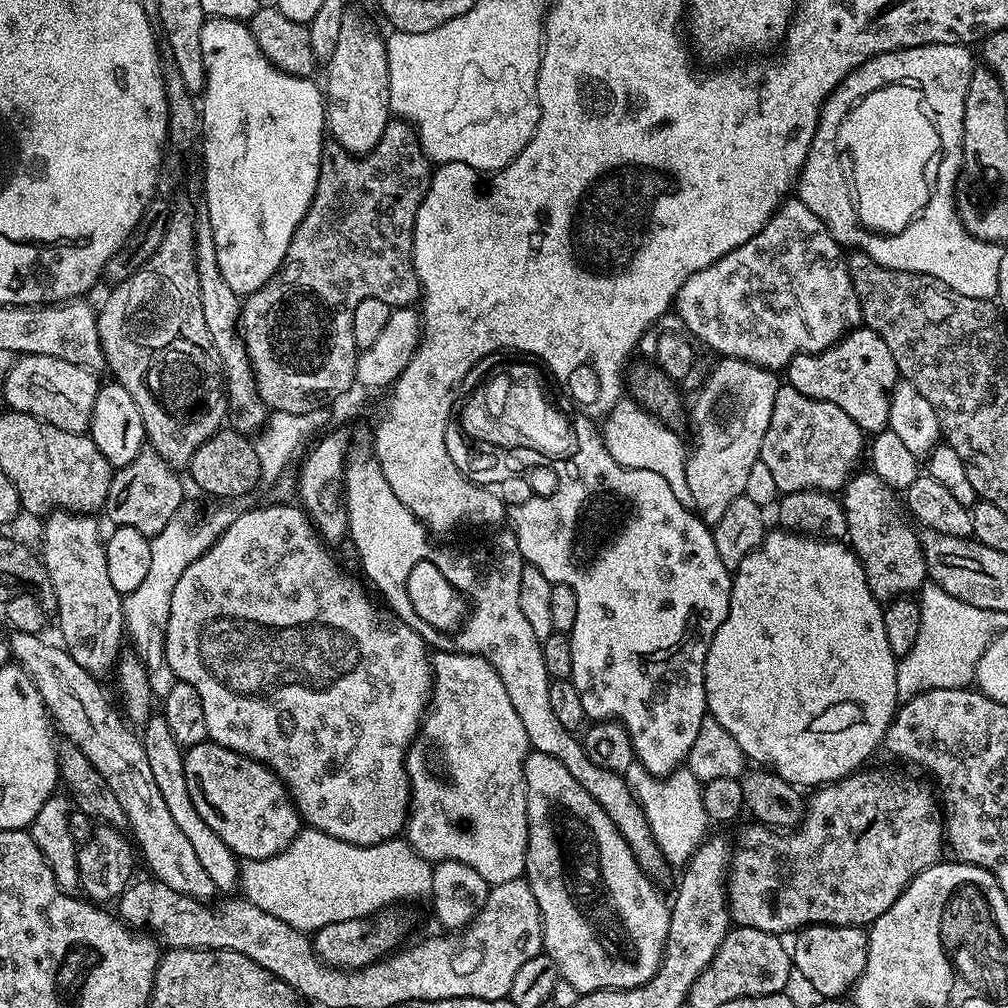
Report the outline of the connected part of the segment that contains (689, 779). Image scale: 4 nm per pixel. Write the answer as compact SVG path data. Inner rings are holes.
M633 762L629 766L626 779L637 802L646 814L650 834L662 850L665 865L683 866L687 864L696 849L704 843L709 835L710 821L702 806L702 794L700 793L702 782L700 779L686 766L675 768L671 774L663 778L652 776L638 762Z

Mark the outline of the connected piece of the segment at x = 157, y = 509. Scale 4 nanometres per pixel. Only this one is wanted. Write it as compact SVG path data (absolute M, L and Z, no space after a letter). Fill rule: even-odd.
M150 446L141 448L134 462L115 469L106 505L112 524L117 528L133 527L147 538L166 530L166 522L170 522L170 518L174 518L184 504L184 484L176 472L179 471Z

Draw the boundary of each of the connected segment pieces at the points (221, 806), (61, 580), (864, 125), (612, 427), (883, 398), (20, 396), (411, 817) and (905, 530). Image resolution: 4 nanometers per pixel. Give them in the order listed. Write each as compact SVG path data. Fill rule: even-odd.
M205 742L193 744L184 753L184 769L186 770L186 790L190 790L190 798L194 798L194 806L198 814L226 842L226 846L237 857L244 860L261 860L278 854L290 843L301 830L302 821L297 812L288 788L264 764L259 764L249 756L238 754L221 744Z
M52 510L43 517L44 529L40 532L40 548L38 555L44 562L44 569L54 586L56 595L55 615L60 616L60 636L64 651L78 662L88 672L101 674L117 663L117 657L122 651L122 645L126 640L124 627L124 601L122 595L110 582L107 570L106 554L104 553L105 541L100 538L100 528L96 525L97 517L92 514L78 512L65 512Z
M927 44L917 48L903 48L897 52L883 52L874 58L870 58L862 66L858 66L851 72L837 88L832 91L831 96L820 109L820 125L816 128L814 142L810 146L810 154L804 163L804 169L800 171L798 181L798 199L830 230L832 237L842 246L849 246L857 252L868 255L875 264L886 266L890 270L899 272L921 272L930 274L946 286L958 290L966 298L982 298L992 300L999 297L998 270L1000 269L1000 258L1002 255L1001 245L991 244L989 240L980 240L977 236L964 229L964 223L956 215L956 195L958 192L958 181L964 167L964 111L966 110L966 90L970 86L972 69L971 47L962 44ZM872 220L912 220L901 232L893 236L872 236Z
M621 398L602 420L604 445L616 462L634 470L654 470L654 474L659 474L666 478L666 482L670 482L674 498L678 498L682 506L692 508L690 485L686 482L686 444L680 441L680 434L677 429L670 428L656 416L651 416L641 404L631 398Z
M861 326L847 332L837 344L821 352L800 352L788 363L787 387L815 400L834 402L846 410L860 431L875 434L888 428L892 389L898 383L894 354L875 330Z
M19 355L2 381L5 404L11 411L30 414L58 429L82 434L93 416L94 401L100 389L97 373L50 355Z
M436 652L430 663L432 695L404 756L410 785L406 842L423 860L457 860L470 866L470 870L482 874L489 886L519 880L524 876L528 845L524 759L530 745L526 726L522 726L522 718L514 710L498 670L490 666L485 656Z
M871 470L857 471L842 489L847 543L862 562L870 590L881 602L919 593L928 580L928 567L917 529L910 523L901 497L899 500L896 495L897 489Z

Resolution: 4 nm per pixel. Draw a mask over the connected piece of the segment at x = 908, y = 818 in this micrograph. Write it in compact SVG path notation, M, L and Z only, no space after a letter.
M857 770L851 776L843 776L833 784L826 784L815 789L816 792L806 800L804 821L798 830L780 831L767 828L759 822L748 822L740 832L740 837L734 840L732 863L728 870L726 887L728 889L728 914L733 925L754 930L766 930L777 934L795 933L808 924L855 924L857 926L871 926L890 906L894 906L896 899L904 893L906 886L922 870L941 863L943 852L946 852L946 833L942 819L942 809L938 803L938 796L931 787L927 788L920 780L903 780L900 776L891 776L888 772L868 772Z

